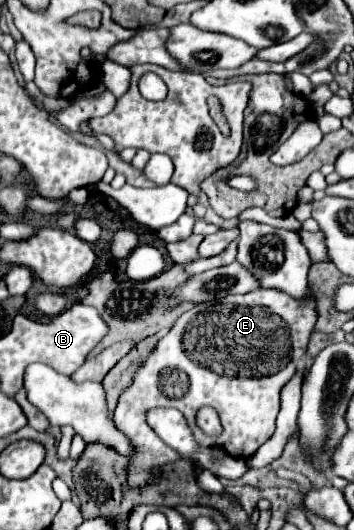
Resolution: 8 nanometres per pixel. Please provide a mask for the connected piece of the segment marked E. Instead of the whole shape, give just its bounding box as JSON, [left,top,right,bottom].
[114,261,316,491]

